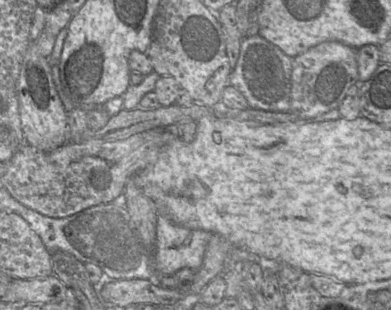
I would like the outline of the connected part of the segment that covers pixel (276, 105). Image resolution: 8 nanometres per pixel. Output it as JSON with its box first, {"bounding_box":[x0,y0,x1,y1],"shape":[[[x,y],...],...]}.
{"bounding_box":[229,35,293,112],"shape":[[[255,35],[243,38],[240,54],[229,76],[229,85],[240,91],[249,108],[270,112],[290,112],[291,74],[293,58],[263,37]]]}

